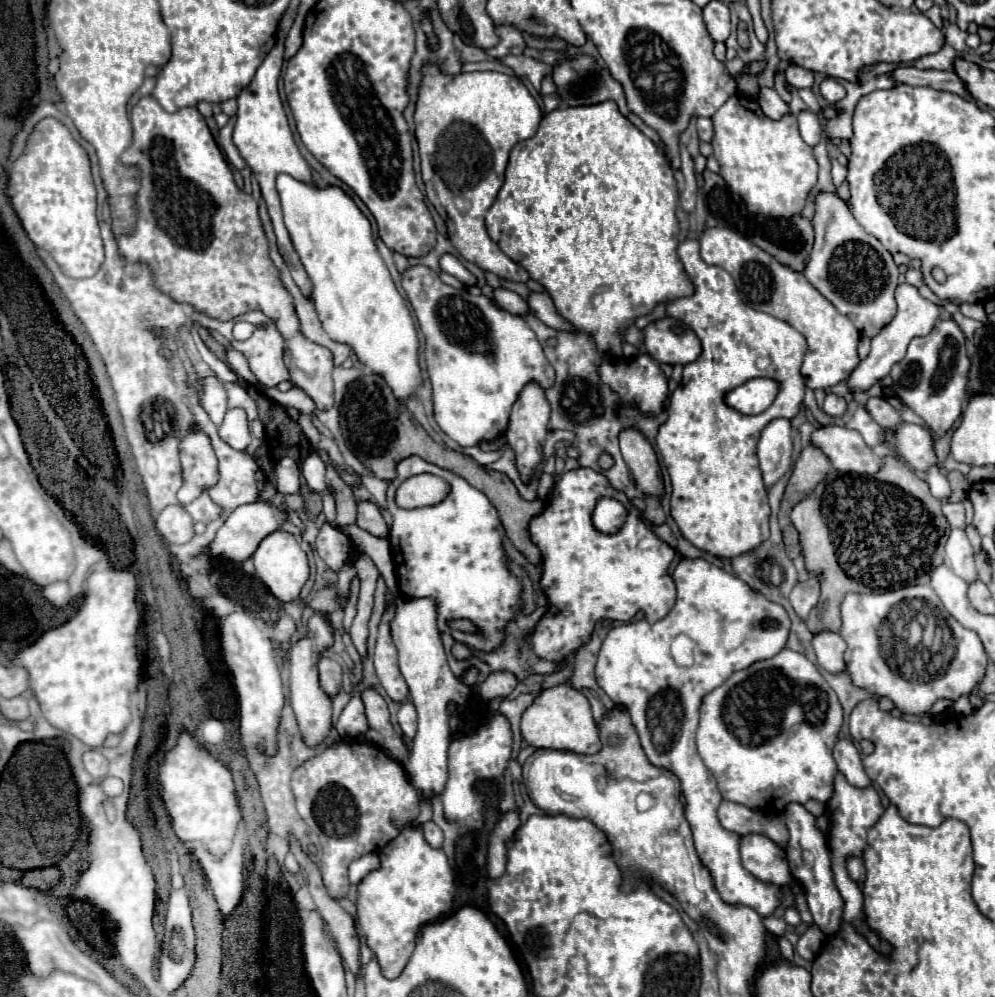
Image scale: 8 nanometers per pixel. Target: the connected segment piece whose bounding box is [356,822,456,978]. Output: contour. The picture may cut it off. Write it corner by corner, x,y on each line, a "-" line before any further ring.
420,824
400,826
394,840
380,852
380,868
368,872
358,884
356,928
372,950
382,976
398,978
415,948
416,934
428,922
434,922
452,908
454,876
446,854
432,848

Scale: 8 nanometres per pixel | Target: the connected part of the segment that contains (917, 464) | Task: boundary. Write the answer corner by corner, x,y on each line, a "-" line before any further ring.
902,422
896,430
886,430
886,442
914,470
926,470
936,464
930,432
924,426

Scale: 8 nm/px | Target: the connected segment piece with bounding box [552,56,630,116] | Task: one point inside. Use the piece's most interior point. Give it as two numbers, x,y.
582,82

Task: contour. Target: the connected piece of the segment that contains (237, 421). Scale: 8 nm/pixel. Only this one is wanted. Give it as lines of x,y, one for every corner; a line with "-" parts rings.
230,408
224,416
220,426
220,438
236,450
246,450
250,444
250,430
248,430
248,416
242,408

